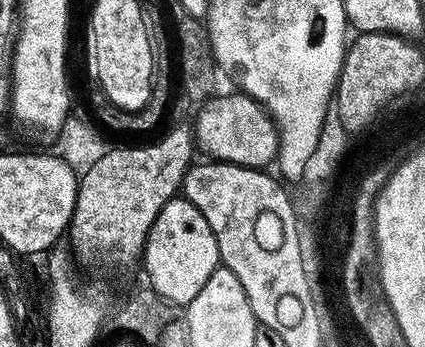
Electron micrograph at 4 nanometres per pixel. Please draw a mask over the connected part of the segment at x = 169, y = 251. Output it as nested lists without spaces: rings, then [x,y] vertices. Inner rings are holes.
[[[174,196],[158,214],[154,226],[149,230],[149,238],[146,240],[143,265],[149,273],[148,285],[162,294],[168,302],[172,302],[174,307],[184,308],[188,306],[195,296],[199,296],[199,291],[207,280],[219,269],[221,261],[219,248],[216,246],[215,232],[211,230],[207,220],[203,218],[203,213],[195,208],[194,204],[188,202],[185,197]]]

